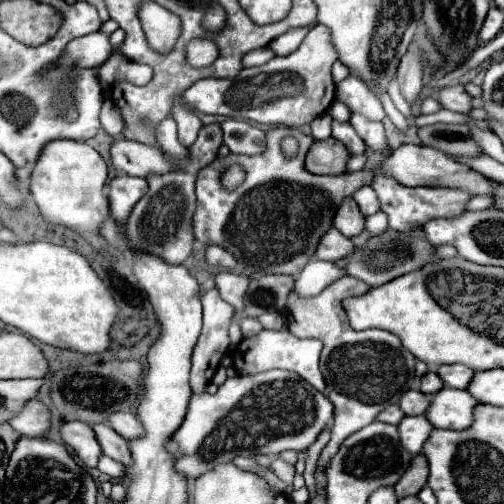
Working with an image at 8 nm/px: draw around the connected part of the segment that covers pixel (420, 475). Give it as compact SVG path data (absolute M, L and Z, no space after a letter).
M416 454L412 458L408 472L404 472L404 476L394 486L396 496L404 498L404 496L418 494L426 486L426 480L428 480L428 460L424 454Z

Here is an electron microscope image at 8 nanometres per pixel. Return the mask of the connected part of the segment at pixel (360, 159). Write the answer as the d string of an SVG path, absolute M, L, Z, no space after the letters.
M365 151L364 154L352 156L346 166L346 172L351 173L354 171L362 170L369 156L369 152Z

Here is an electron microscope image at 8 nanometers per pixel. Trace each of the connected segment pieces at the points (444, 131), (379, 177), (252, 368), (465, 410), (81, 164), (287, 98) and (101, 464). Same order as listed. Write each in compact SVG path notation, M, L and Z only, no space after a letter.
M432 124L418 128L418 138L424 146L436 148L448 156L482 156L482 148L470 134L468 126L462 124Z
M384 172L376 174L372 188L380 200L380 210L388 214L390 228L400 232L412 226L422 226L434 218L454 218L464 212L464 204L470 198L468 192L454 190L454 188L408 188L408 186L396 184L396 180L392 180L392 176Z
M262 330L260 334L252 336L252 338L244 338L234 354L232 354L232 366L238 374L258 374L258 372L266 372L272 368L284 368L284 370L292 370L300 376L304 376L304 380L308 384L312 384L316 390L324 390L324 378L318 366L318 358L320 358L320 350L322 344L320 340L302 340L292 336L288 330L282 332L274 332L274 330Z
M444 386L432 394L432 404L424 414L434 428L464 430L472 424L472 410L478 402L466 392Z
M54 140L42 150L34 172L30 194L40 208L40 214L50 224L66 226L78 232L98 252L106 250L104 238L98 234L100 224L110 216L108 212L108 166L104 158L86 142Z
M316 24L296 52L284 58L276 56L258 68L244 68L234 78L202 78L182 94L182 102L186 108L202 114L222 114L266 126L300 128L322 116L334 102L336 86L330 68L336 60L338 56L332 48L328 28Z
M102 454L100 460L98 460L98 470L104 472L104 474L108 474L110 478L120 478L122 472L124 472L124 466L122 466L120 462L112 460L110 456L104 456L104 454Z

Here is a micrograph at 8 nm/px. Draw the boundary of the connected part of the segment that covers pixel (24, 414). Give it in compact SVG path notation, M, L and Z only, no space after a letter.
M28 400L28 404L10 420L10 426L28 438L46 436L50 428L50 410L40 400Z

